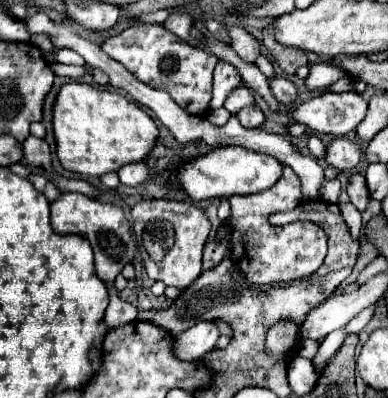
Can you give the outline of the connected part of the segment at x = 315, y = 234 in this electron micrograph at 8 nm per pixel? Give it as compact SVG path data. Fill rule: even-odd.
M284 167L282 177L274 187L254 193L250 197L236 195L230 197L232 215L228 219L228 235L230 235L230 253L236 265L244 271L250 283L278 283L278 281L294 281L310 277L326 257L326 233L310 223L310 221L294 221L290 225L274 227L268 223L268 215L272 211L290 211L298 207L302 201L302 189L298 175Z

